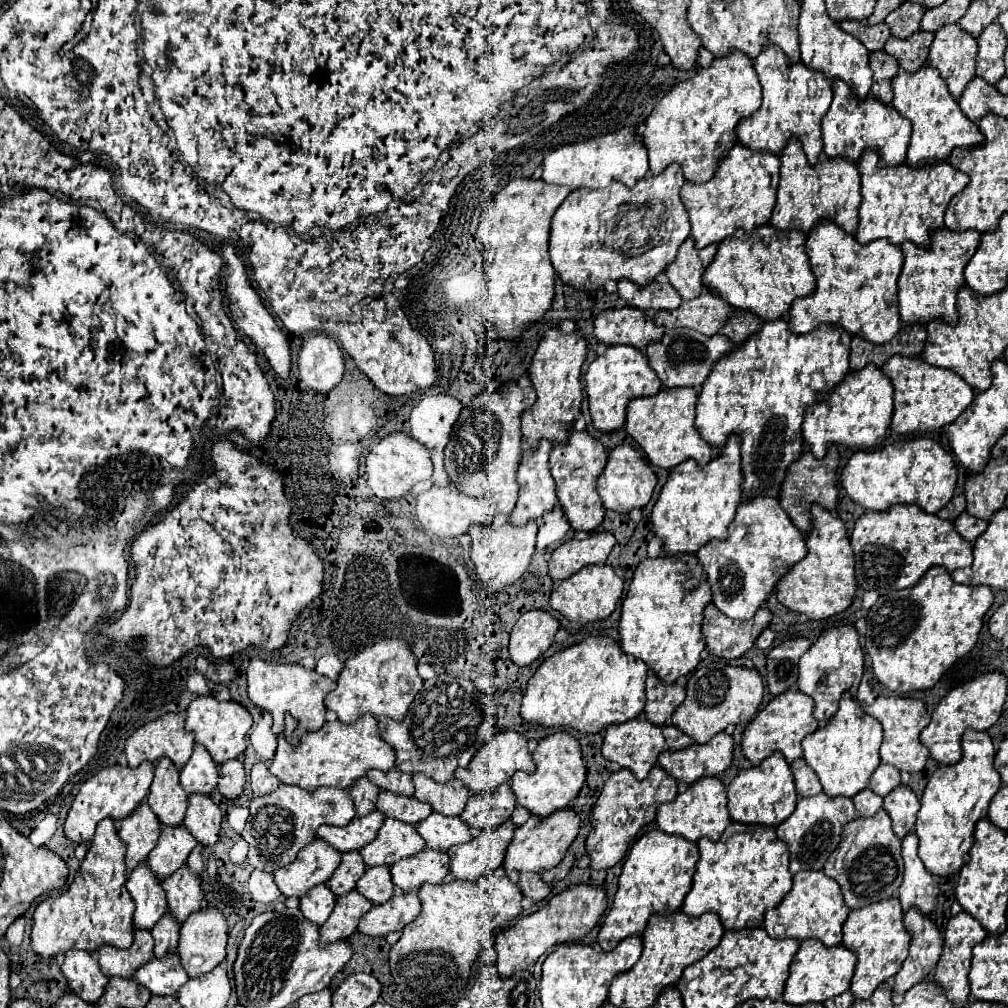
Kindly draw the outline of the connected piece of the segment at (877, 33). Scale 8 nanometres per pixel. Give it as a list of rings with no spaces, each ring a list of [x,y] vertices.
[[[843,19],[839,23],[847,33],[859,37],[859,41],[869,49],[869,51],[881,51],[885,41],[891,35],[891,29],[887,23],[877,23],[877,25],[867,25],[865,21],[855,21],[855,19]]]

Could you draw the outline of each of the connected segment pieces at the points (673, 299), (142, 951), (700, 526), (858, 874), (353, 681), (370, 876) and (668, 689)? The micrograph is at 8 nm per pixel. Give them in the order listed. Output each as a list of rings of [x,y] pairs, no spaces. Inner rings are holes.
[[[619,279],[619,297],[627,301],[629,307],[637,309],[677,309],[681,303],[679,293],[669,281],[651,281],[649,285],[635,285],[627,279]]]
[[[137,929],[133,945],[127,949],[103,945],[97,951],[99,965],[107,977],[133,977],[135,969],[153,957],[153,937],[149,929]]]
[[[729,435],[721,453],[705,467],[687,459],[671,469],[667,483],[653,507],[651,521],[657,537],[663,539],[667,553],[697,553],[711,539],[727,537],[727,525],[735,517],[735,509],[743,499],[743,469],[741,469],[741,439]]]
[[[885,809],[873,817],[855,817],[843,827],[841,845],[827,859],[823,873],[841,885],[849,909],[859,909],[869,903],[893,897],[903,881],[901,839],[891,829],[891,819]]]
[[[383,637],[345,661],[345,667],[337,677],[337,687],[325,697],[325,707],[333,709],[343,723],[353,723],[363,713],[399,721],[405,717],[409,703],[421,685],[423,679],[417,675],[417,659],[409,643],[397,637]]]
[[[375,865],[375,869],[367,869],[365,875],[357,881],[357,891],[365,895],[373,905],[389,901],[395,893],[391,869],[387,865]]]
[[[655,673],[647,675],[647,703],[645,703],[645,715],[653,723],[667,723],[671,719],[671,713],[675,707],[679,707],[685,701],[685,689],[677,683],[667,685],[659,681]]]

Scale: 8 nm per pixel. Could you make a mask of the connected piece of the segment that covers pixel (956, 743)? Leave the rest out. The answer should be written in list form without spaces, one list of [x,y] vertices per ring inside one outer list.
[[[989,671],[979,675],[973,681],[967,681],[961,687],[955,687],[949,691],[937,709],[933,711],[931,723],[921,731],[921,743],[929,749],[931,757],[941,763],[941,765],[951,765],[957,763],[961,757],[961,735],[965,729],[977,729],[977,731],[987,731],[1001,715],[1003,703],[1007,697],[1007,677],[999,671]]]

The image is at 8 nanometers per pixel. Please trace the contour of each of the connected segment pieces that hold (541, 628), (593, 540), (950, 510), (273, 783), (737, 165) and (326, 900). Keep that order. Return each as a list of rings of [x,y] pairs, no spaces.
[[[533,609],[523,613],[511,631],[509,641],[511,661],[521,667],[531,665],[551,647],[557,629],[559,621],[547,611]]]
[[[593,531],[585,539],[571,539],[549,553],[549,575],[551,579],[567,579],[571,573],[585,565],[605,563],[607,555],[615,545],[615,535],[609,531]]]
[[[957,493],[937,515],[943,519],[949,519],[949,521],[955,521],[955,517],[959,517],[963,511],[965,511],[965,497],[963,497],[963,493]]]
[[[265,763],[253,765],[249,781],[251,781],[251,789],[253,789],[255,795],[267,795],[267,793],[275,791],[277,785],[279,785],[279,779],[269,773],[269,767]]]
[[[735,143],[725,157],[719,159],[717,171],[711,181],[691,183],[681,187],[681,201],[687,207],[691,221],[691,237],[697,247],[707,247],[731,237],[739,227],[747,231],[763,225],[775,207],[775,189],[779,183],[779,157],[771,151],[755,151]]]
[[[325,883],[315,885],[315,889],[311,889],[311,893],[301,897],[299,907],[301,907],[303,917],[307,917],[313,923],[323,925],[335,907],[335,895]]]

